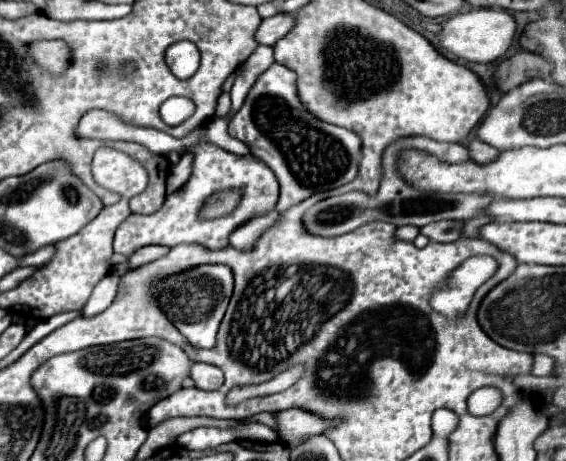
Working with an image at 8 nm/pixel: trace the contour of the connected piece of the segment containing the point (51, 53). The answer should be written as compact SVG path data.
M33 42L31 44L31 56L45 70L59 74L61 68L67 68L71 52L69 52L65 42Z

